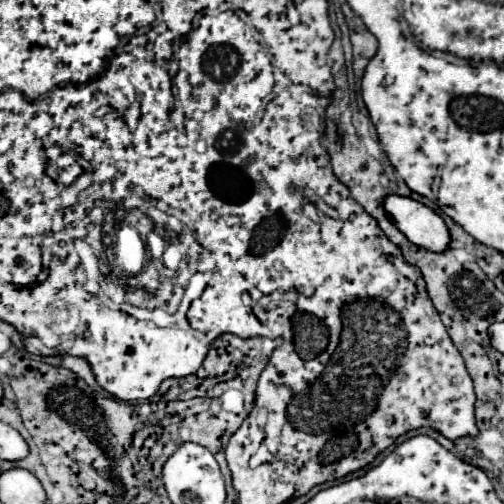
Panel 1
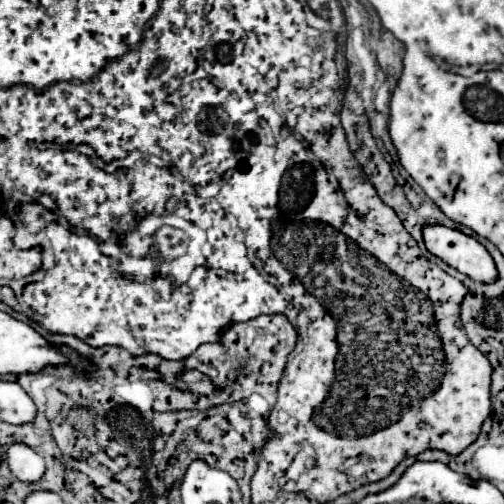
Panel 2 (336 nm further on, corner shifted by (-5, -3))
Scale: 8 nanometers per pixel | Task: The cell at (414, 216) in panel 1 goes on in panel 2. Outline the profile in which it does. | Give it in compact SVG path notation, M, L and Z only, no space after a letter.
M434 225L424 227L424 243L432 255L440 257L444 263L478 283L494 283L498 279L494 259L490 257L486 247L470 235Z

